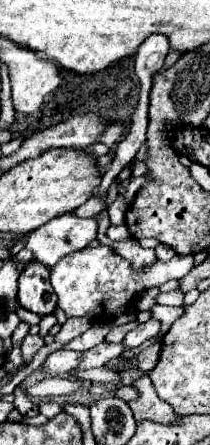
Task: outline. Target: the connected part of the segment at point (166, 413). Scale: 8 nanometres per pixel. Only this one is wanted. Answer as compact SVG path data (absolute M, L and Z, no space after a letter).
M147 375L133 381L131 387L135 387L139 391L137 399L129 401L129 407L131 407L133 417L137 421L149 419L149 421L155 421L155 423L169 425L169 423L175 423L179 419L177 413L171 409L171 405L157 397L157 393L155 393L155 389L151 385L151 379Z

